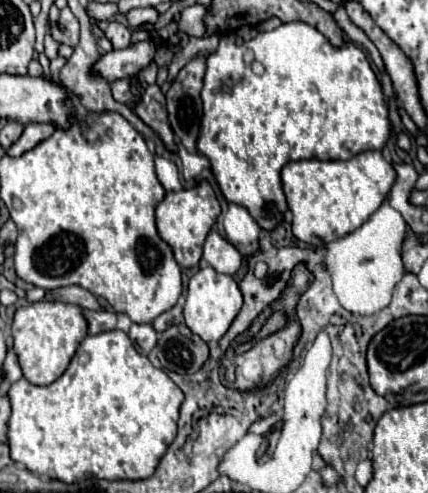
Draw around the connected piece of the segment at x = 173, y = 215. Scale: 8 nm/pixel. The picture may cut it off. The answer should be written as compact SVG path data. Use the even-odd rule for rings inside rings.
M201 181L193 189L181 189L175 193L167 193L165 199L157 205L155 215L157 215L159 237L173 249L173 257L181 269L193 269L199 265L205 237L213 229L219 213L221 213L221 207L207 181Z

